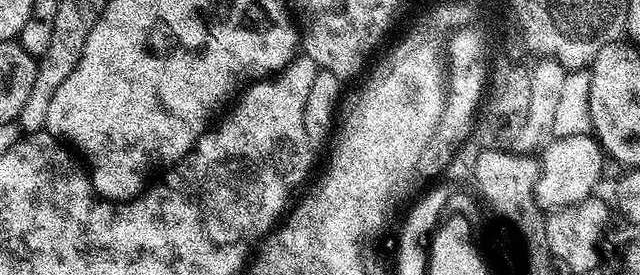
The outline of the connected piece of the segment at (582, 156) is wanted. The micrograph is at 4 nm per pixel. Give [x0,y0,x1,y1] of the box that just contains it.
[536,134,606,212]

